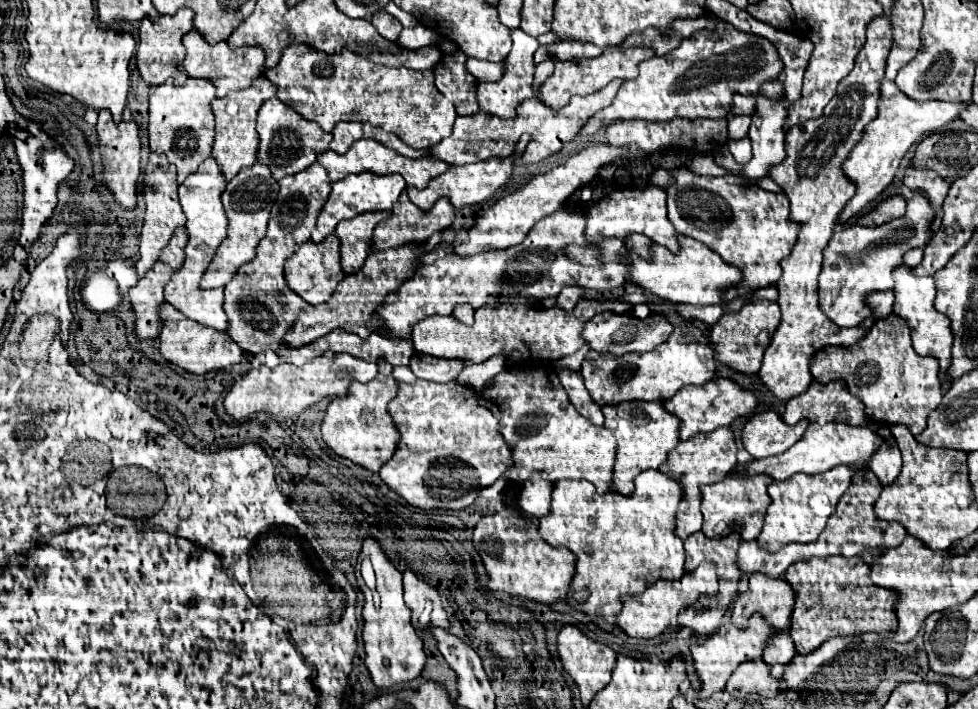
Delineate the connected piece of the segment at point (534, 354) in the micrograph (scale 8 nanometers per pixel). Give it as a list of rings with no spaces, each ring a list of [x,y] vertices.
[[[582,298],[578,300],[578,304],[574,306],[572,312],[564,312],[558,306],[552,308],[538,308],[538,306],[530,306],[530,304],[502,304],[498,308],[478,308],[476,322],[474,326],[466,326],[462,322],[458,322],[452,316],[432,316],[426,318],[422,322],[418,322],[414,326],[412,332],[412,340],[414,340],[414,348],[420,354],[430,354],[434,358],[448,358],[448,360],[464,360],[466,366],[470,364],[480,364],[492,356],[512,356],[512,352],[520,352],[520,360],[522,362],[540,362],[540,364],[554,364],[570,354],[574,354],[580,346],[582,346],[582,324],[586,324],[586,320],[590,320],[590,316],[596,316],[600,312],[614,312],[614,314],[622,314],[622,310],[632,310],[632,304],[624,302],[624,300],[604,300],[604,298]]]

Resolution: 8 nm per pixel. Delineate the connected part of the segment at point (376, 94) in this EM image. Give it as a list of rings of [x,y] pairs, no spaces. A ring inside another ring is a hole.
[[[294,44],[286,48],[278,66],[266,72],[266,76],[278,88],[278,100],[306,120],[316,122],[324,132],[332,132],[334,124],[342,120],[360,120],[394,132],[412,148],[428,148],[450,134],[458,116],[434,86],[432,70],[410,70],[404,66],[390,68],[374,64],[350,50],[326,54],[312,52],[306,44]]]

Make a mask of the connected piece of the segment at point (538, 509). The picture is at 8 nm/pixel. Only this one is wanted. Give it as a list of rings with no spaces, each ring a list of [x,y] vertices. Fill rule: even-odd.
[[[540,474],[530,476],[530,480],[526,480],[520,492],[520,508],[536,518],[546,516],[546,512],[550,510],[550,486],[552,484]]]

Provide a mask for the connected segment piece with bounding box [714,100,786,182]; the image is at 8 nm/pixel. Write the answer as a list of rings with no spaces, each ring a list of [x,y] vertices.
[[[762,100],[762,112],[758,112],[758,116],[754,116],[752,124],[750,124],[750,130],[748,130],[748,138],[752,142],[752,160],[748,164],[738,164],[734,160],[734,156],[730,154],[730,150],[724,146],[720,148],[716,154],[714,154],[714,160],[716,164],[720,164],[722,168],[726,168],[730,174],[734,176],[742,176],[750,182],[758,182],[766,176],[770,176],[770,170],[772,166],[780,164],[784,158],[786,158],[786,150],[784,150],[784,130],[782,130],[782,124],[786,120],[786,108],[784,108],[784,100],[780,100],[778,104],[774,104],[774,108],[770,108],[770,104],[766,104],[766,100]]]

